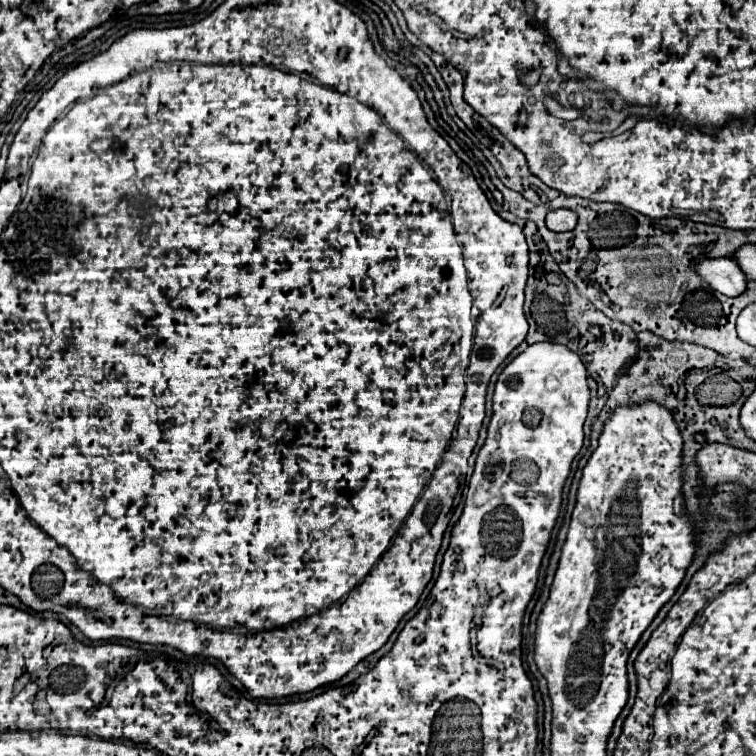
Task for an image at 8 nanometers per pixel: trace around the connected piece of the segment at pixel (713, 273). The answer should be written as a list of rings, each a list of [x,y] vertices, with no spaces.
[[[722,257],[722,259],[698,259],[692,265],[694,271],[718,293],[724,293],[728,297],[736,297],[746,289],[746,277],[742,277],[740,267],[734,259]]]

